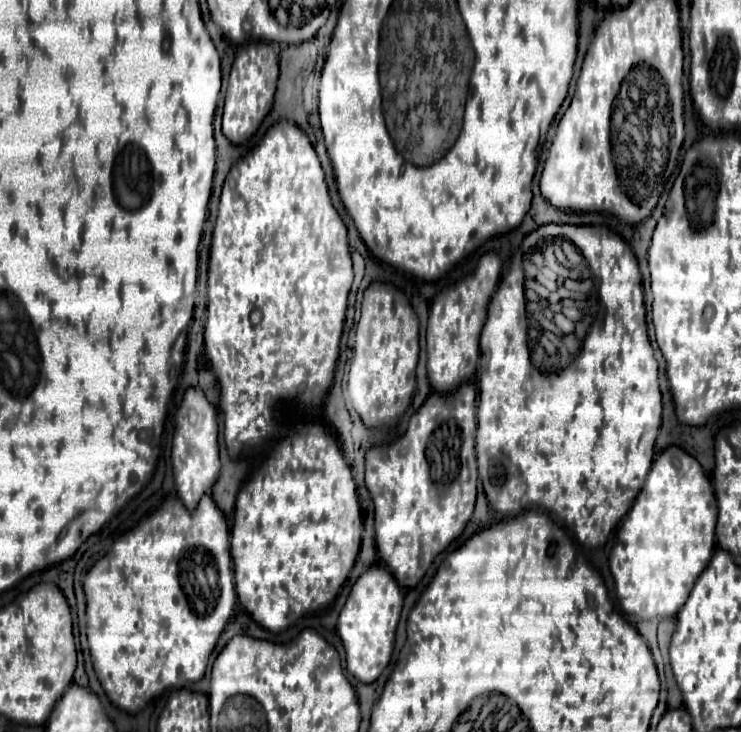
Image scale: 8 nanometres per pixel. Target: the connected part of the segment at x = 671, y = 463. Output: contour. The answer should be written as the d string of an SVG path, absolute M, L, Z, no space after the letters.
M667 447L655 459L639 497L623 519L621 531L617 531L617 545L609 555L609 567L615 577L619 605L623 605L629 615L635 615L639 619L675 617L687 601L695 579L711 559L711 553L715 549L715 521L717 501L711 481L703 473L703 467L681 447Z

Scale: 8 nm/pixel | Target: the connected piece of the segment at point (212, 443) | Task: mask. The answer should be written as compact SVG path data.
M189 387L175 413L175 433L173 433L173 449L171 449L171 463L173 463L177 493L189 511L195 509L201 495L209 493L213 483L217 481L217 475L221 469L217 435L219 435L217 411L207 399L207 393L197 387Z

